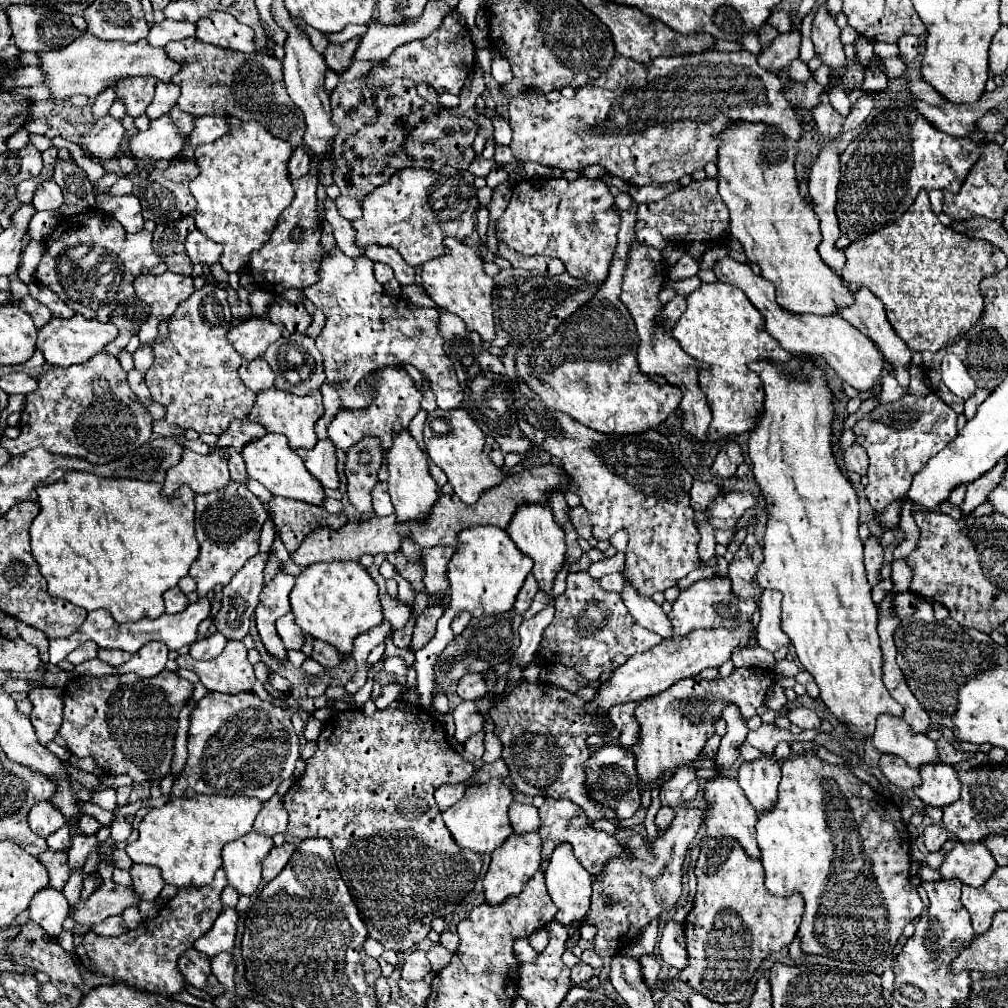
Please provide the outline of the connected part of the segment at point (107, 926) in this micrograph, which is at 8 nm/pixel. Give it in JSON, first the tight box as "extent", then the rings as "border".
{"extent":[93,917,127,935],"border":[[[107,917],[99,925],[95,925],[93,931],[97,931],[99,935],[119,935],[119,933],[127,931],[127,925],[125,925],[123,917]]]}

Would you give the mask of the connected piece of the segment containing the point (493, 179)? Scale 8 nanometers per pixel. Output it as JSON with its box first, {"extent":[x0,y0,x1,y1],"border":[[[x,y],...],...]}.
{"extent":[487,167,509,187],"border":[[[493,167],[493,171],[487,175],[487,185],[489,187],[497,187],[501,183],[507,183],[509,181],[509,175],[503,169]]]}

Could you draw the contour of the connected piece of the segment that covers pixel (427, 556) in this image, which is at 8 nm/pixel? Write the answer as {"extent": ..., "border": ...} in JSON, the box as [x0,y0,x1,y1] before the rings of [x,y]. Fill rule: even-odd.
{"extent":[415,547,455,615],"border":[[[431,547],[423,549],[423,585],[425,591],[419,591],[415,595],[415,613],[419,615],[431,597],[439,597],[439,601],[445,601],[445,595],[449,591],[449,581],[447,581],[447,569],[449,561],[455,549],[451,547]]]}

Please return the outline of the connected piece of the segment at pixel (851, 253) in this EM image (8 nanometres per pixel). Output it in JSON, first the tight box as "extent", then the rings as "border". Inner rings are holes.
{"extent":[843,191,1007,353],"border":[[[927,191],[919,193],[913,205],[893,225],[887,225],[885,229],[869,233],[867,237],[847,245],[845,255],[847,263],[843,267],[843,281],[847,281],[851,287],[869,287],[883,301],[891,327],[907,343],[907,347],[911,351],[931,353],[947,347],[955,337],[959,339],[977,323],[983,311],[983,297],[979,291],[981,279],[993,275],[997,269],[1005,269],[1007,265],[1005,253],[995,249],[989,241],[971,239],[965,233],[945,227],[931,211]]]}

